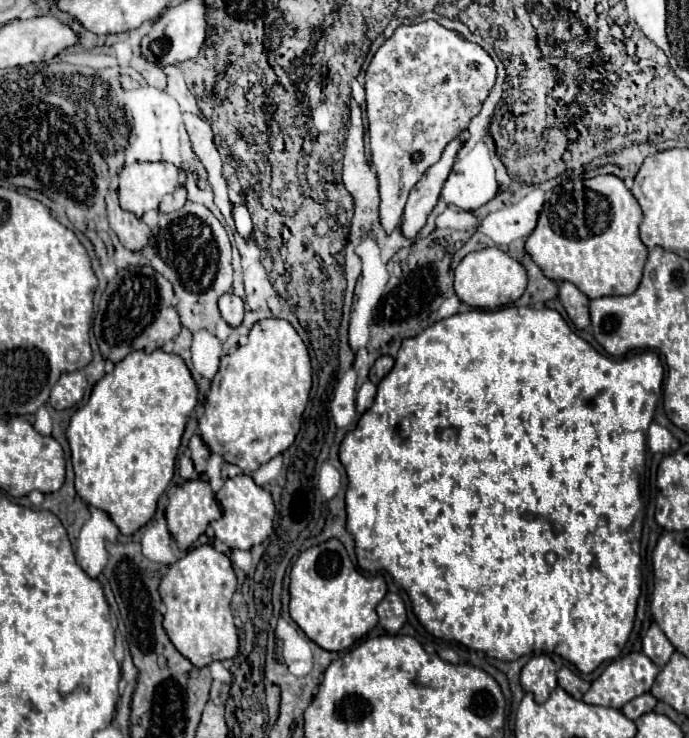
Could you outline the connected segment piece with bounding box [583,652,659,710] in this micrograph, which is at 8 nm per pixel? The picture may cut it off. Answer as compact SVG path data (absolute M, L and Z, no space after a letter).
M631 652L623 658L613 660L603 674L591 684L591 688L585 692L583 702L587 704L595 704L595 706L607 706L607 708L615 708L621 710L629 700L633 700L635 696L641 696L645 692L651 690L655 678L659 674L659 668L643 654L643 652Z

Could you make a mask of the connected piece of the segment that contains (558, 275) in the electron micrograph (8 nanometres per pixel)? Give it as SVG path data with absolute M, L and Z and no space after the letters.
M617 176L569 180L563 182L545 202L539 214L537 228L529 236L525 250L549 280L571 282L579 290L583 290L583 294L587 294L587 298L591 300L601 296L629 296L639 288L643 266L647 260L647 248L639 240L641 220L643 214L635 196L625 188L623 180L619 180Z

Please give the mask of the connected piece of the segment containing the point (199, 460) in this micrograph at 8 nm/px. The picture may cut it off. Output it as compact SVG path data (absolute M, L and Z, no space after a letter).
M197 434L191 436L191 440L189 440L189 454L191 454L191 460L195 464L195 470L203 472L205 466L207 466L207 460L211 456L211 452L207 450L207 446L203 444L203 440Z

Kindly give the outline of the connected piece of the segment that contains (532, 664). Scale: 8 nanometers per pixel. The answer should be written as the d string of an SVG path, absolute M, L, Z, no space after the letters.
M541 654L533 656L521 670L521 688L535 696L537 704L543 704L551 690L557 686L557 668L555 662Z

